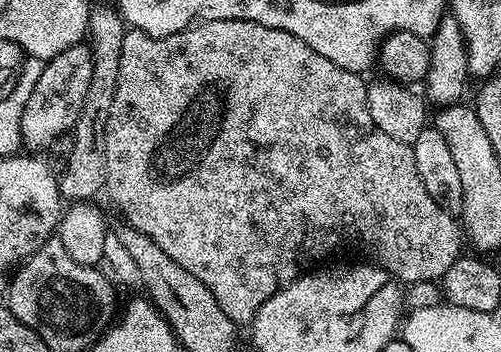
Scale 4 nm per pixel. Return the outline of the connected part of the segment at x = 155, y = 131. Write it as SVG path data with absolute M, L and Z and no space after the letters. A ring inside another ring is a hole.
M206 19L187 28L186 31L180 31L174 35L164 35L158 39L136 29L126 30L123 49L119 57L119 81L115 89L115 101L111 105L111 117L107 121L107 133L105 134L107 137L107 169L105 170L107 195L109 191L114 205L125 214L124 222L128 226L139 229L139 233L147 233L147 237L151 237L151 241L155 241L155 245L159 245L159 249L163 249L163 253L167 253L167 257L171 257L171 261L179 261L179 265L183 265L183 269L187 269L187 273L195 273L195 277L199 277L199 281L203 281L203 285L207 285L207 289L211 289L215 301L219 301L219 309L223 309L223 313L227 313L227 317L231 317L231 321L238 325L252 324L255 313L261 308L263 301L272 297L280 287L285 287L299 278L306 269L320 264L322 262L321 251L333 251L340 243L353 242L365 254L362 256L368 257L376 266L389 272L402 284L440 281L444 279L447 269L451 269L451 265L455 265L455 261L462 258L463 228L455 218L454 212L444 211L433 200L431 193L427 193L427 189L423 189L423 181L415 169L415 153L412 146L403 141L395 141L395 137L387 137L387 133L383 133L383 129L379 129L379 125L375 125L375 121L371 121L371 113L367 113L367 83L366 80L361 79L364 78L358 72L339 69L339 65L335 65L335 61L327 61L327 57L319 57L319 53L315 53L315 49L311 49L311 45L299 41L299 37L295 37L283 29L271 29L267 25L259 25L255 21Z

